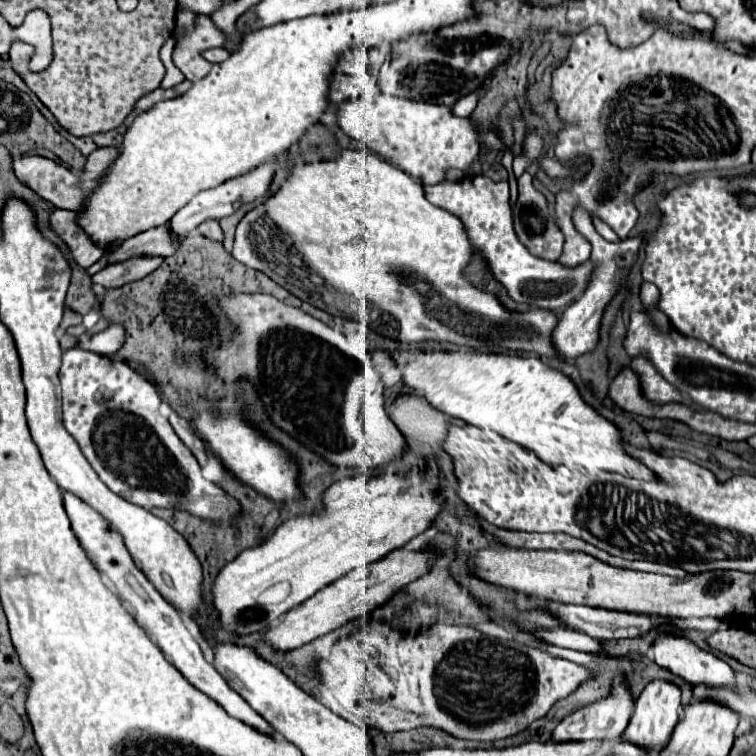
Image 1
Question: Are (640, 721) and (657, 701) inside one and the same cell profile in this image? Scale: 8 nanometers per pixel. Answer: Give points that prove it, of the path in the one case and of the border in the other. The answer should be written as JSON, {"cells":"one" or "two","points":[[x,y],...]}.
{"cells":"one","points":[[651,713]]}

